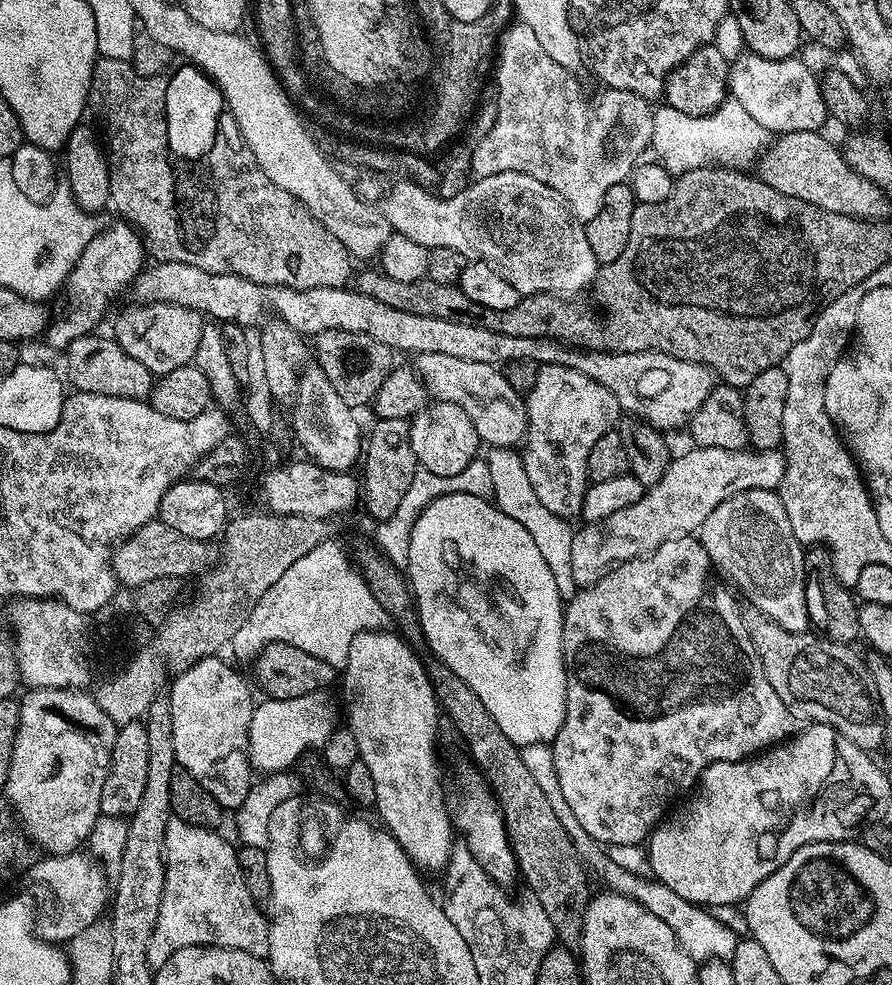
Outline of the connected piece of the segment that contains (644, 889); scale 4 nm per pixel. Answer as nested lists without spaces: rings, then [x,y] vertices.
[[[565,819],[564,828],[570,834],[572,845],[576,847],[576,852],[580,855],[581,860],[593,873],[598,872],[604,879],[605,884],[603,885],[618,894],[629,896],[634,902],[646,906],[646,910],[650,910],[650,914],[662,918],[662,922],[666,922],[666,926],[670,926],[670,930],[674,930],[678,942],[692,955],[693,960],[697,962],[724,962],[732,957],[736,949],[738,934],[729,926],[724,925],[722,920],[713,916],[709,909],[686,902],[686,898],[674,894],[674,890],[670,890],[670,886],[661,884],[654,878],[622,869],[621,866],[610,860],[607,851],[592,840],[590,834],[586,834],[586,830],[582,830],[582,826],[578,826],[576,820]]]

